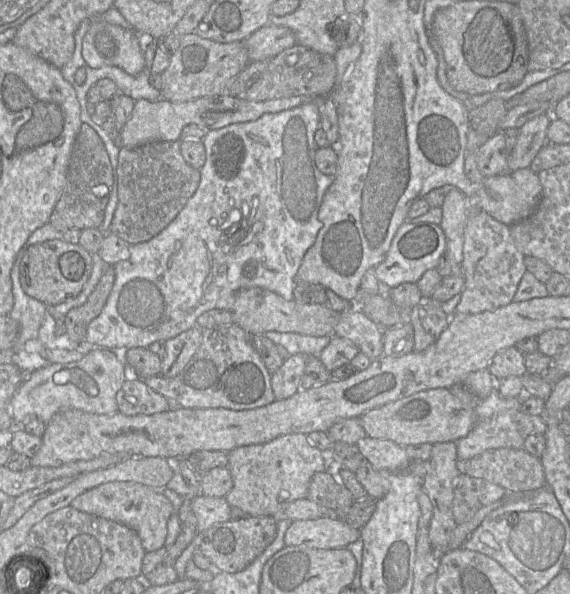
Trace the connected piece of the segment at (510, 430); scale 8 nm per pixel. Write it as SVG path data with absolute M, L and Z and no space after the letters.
M496 389L485 399L479 400L474 408L476 424L471 432L455 442L459 460L471 459L486 450L511 448L524 449L524 438L515 423L515 413L520 410L521 397L505 398Z

